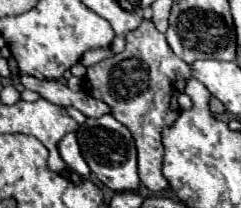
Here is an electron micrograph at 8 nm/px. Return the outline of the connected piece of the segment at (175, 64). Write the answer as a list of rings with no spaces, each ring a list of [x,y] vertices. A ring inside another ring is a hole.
[[[142,20],[142,24],[126,34],[126,48],[106,58],[86,72],[86,86],[94,98],[104,100],[112,108],[112,116],[130,128],[136,148],[138,148],[138,174],[140,182],[152,190],[162,192],[168,188],[168,180],[162,174],[162,138],[160,132],[172,120],[176,120],[178,94],[184,88],[184,82],[190,78],[190,66],[184,64],[170,48],[164,38],[152,24],[152,20]]]

